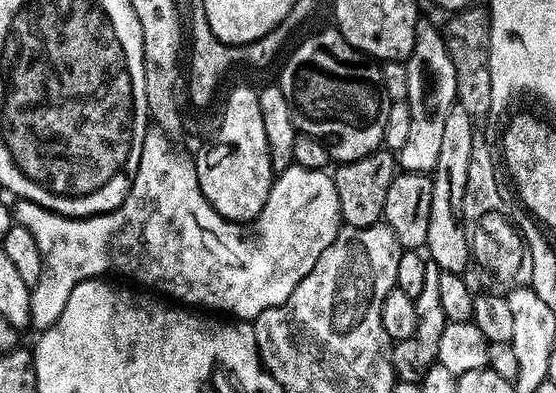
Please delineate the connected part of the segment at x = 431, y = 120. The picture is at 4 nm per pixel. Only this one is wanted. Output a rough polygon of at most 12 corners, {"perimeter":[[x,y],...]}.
{"perimeter":[[425,18],[403,64],[411,114],[395,159],[432,173],[457,102],[455,62]]}

